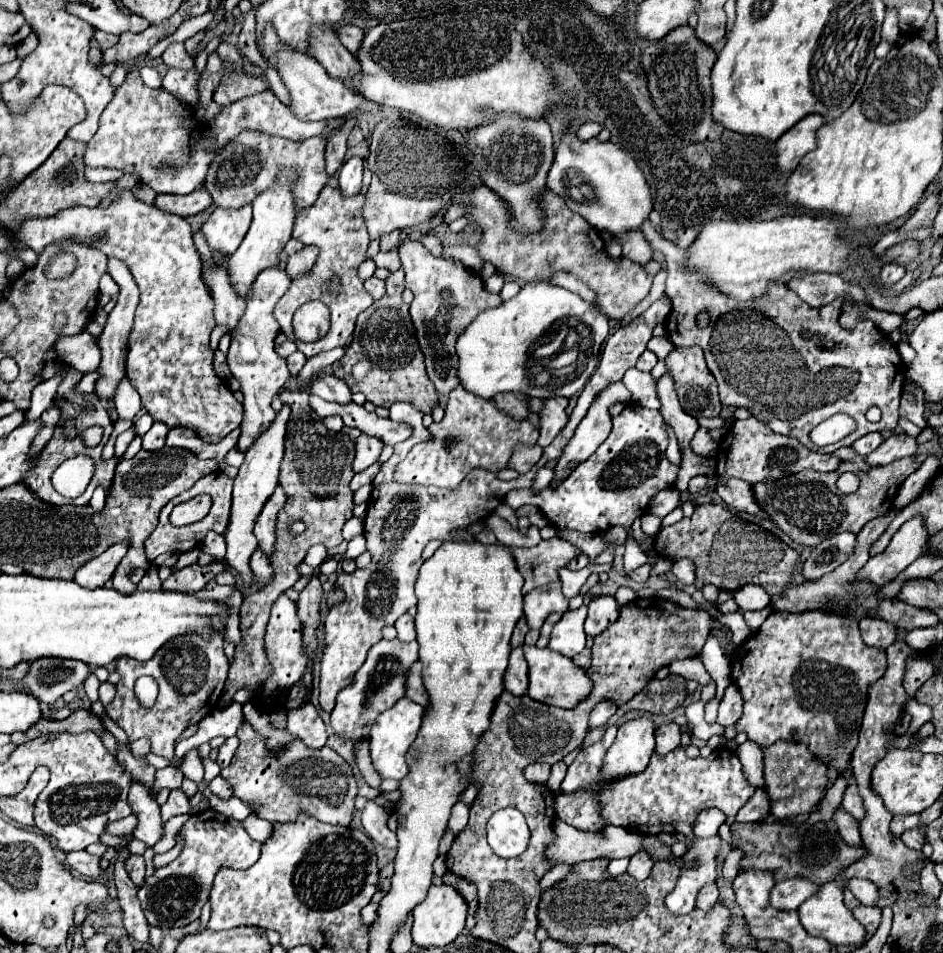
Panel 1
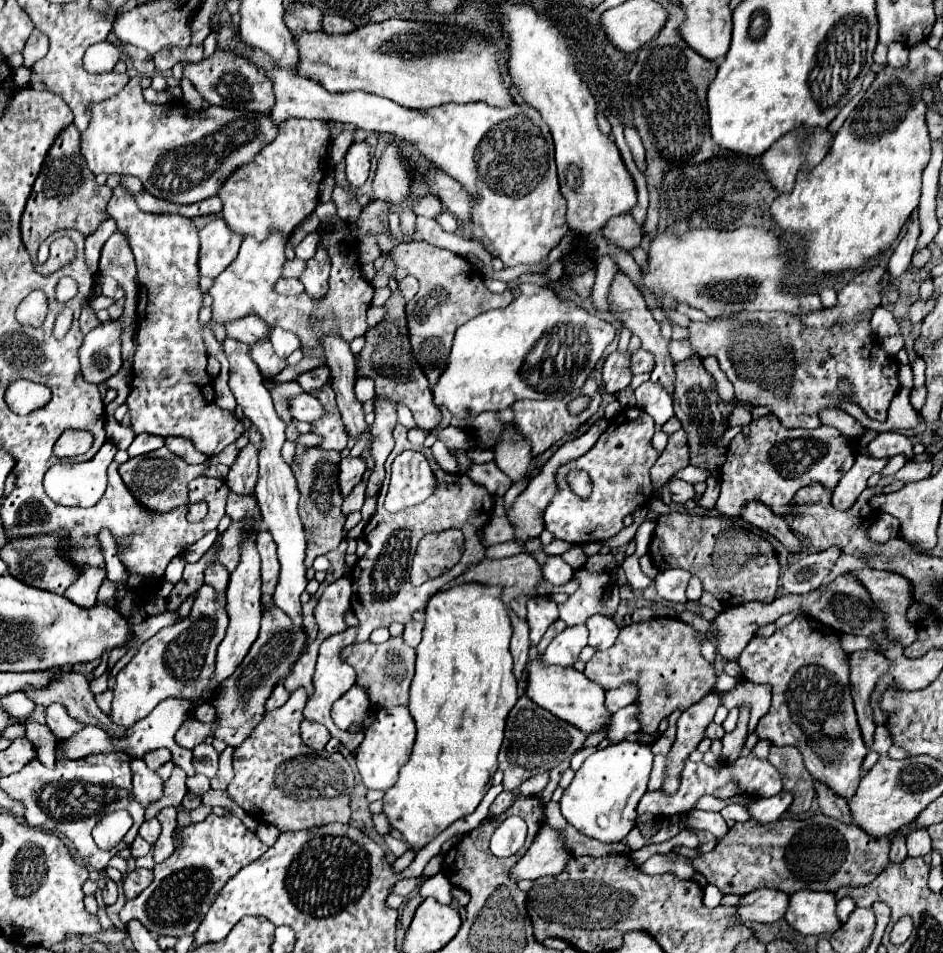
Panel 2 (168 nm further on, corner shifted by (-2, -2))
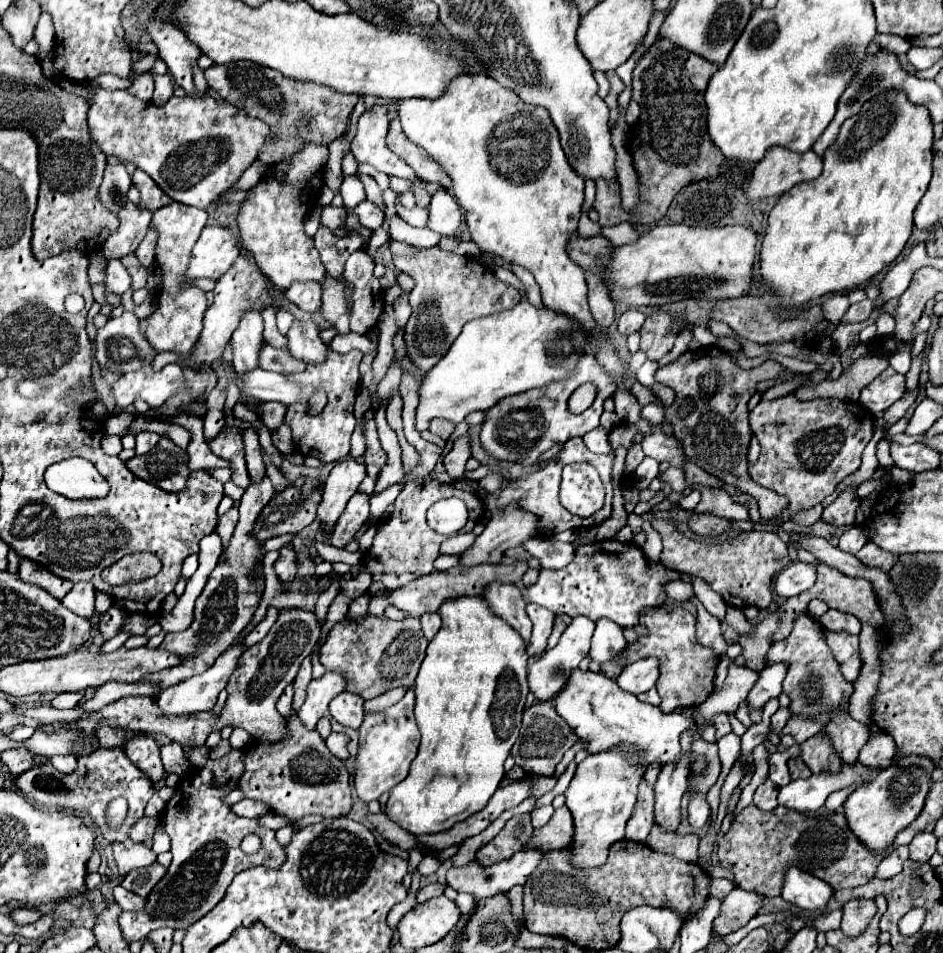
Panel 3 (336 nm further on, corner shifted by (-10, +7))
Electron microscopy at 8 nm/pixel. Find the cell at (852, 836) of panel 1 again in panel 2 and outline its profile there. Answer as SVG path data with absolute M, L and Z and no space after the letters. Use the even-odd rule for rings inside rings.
M815 781L815 791L817 791L817 803L819 803L823 815L833 817L833 819L839 819L843 823L851 823L849 807L847 807L847 801L843 797L839 797L837 793L833 793L821 781Z

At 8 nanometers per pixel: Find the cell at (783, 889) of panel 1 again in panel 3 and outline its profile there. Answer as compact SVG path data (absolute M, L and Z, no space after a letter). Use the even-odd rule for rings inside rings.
M733 888L721 902L721 912L715 918L713 928L721 936L731 934L741 926L745 926L755 914L759 914L761 908L763 908L763 894Z

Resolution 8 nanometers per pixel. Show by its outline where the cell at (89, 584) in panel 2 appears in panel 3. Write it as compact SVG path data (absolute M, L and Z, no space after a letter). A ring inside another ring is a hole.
M77 582L61 600L71 612L91 618L95 614L95 586L91 582Z

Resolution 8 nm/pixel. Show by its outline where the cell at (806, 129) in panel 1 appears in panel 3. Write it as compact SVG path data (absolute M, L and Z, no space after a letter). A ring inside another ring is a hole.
M773 146L755 166L747 194L751 198L783 194L799 182L817 178L821 174L821 166L823 160L813 150L799 154L783 146Z

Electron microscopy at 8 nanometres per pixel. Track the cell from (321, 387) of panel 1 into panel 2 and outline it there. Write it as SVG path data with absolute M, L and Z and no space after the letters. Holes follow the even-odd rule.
M321 365L321 367L315 367L311 371L301 373L297 377L297 381L303 387L303 391L311 391L311 389L321 389L327 383L327 377L329 377L329 369L325 365Z

